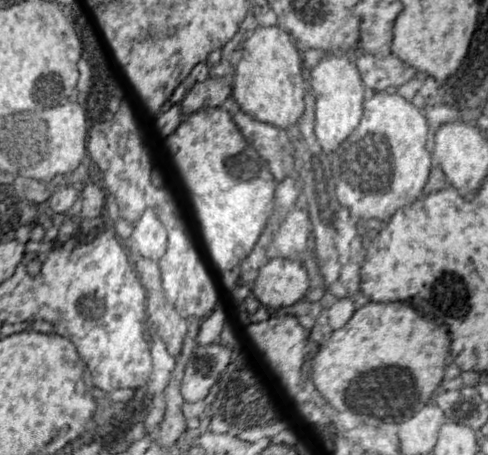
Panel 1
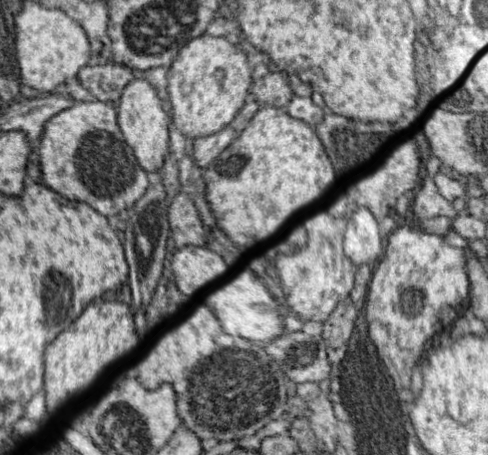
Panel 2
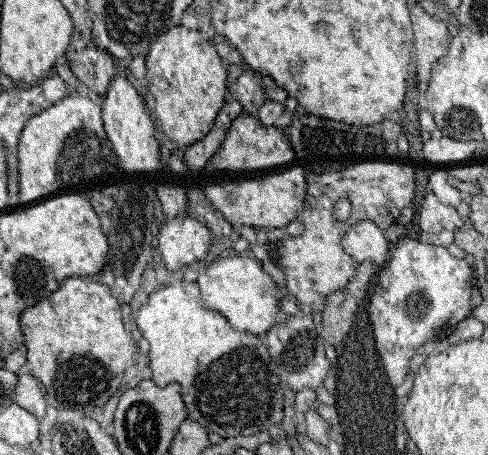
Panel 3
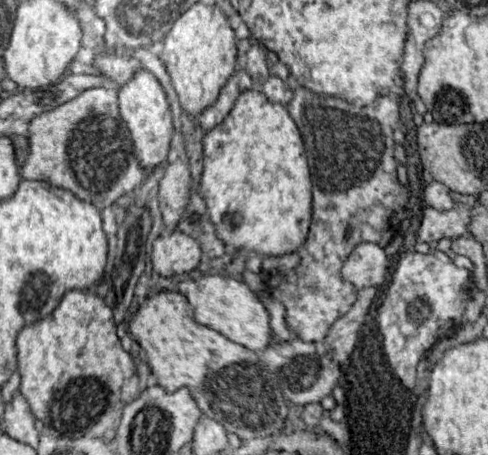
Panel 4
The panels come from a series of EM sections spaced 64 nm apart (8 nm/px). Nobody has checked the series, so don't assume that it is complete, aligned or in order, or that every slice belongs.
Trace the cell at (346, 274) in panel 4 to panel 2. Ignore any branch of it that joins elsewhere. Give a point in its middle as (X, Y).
(364, 240)

